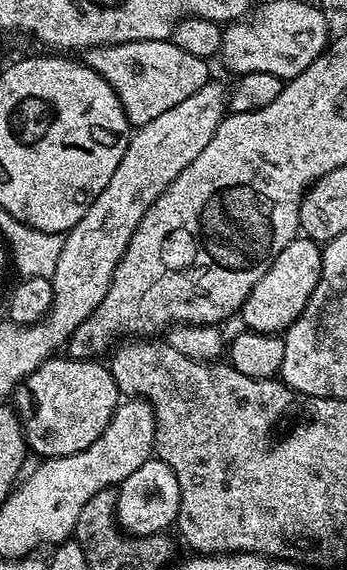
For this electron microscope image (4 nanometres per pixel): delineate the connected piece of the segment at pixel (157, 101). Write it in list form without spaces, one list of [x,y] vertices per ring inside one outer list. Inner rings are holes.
[[[171,39],[99,45],[86,50],[85,64],[111,84],[128,121],[135,127],[157,119],[157,115],[169,111],[169,107],[177,107],[177,103],[201,91],[209,80],[208,62],[189,55],[189,51],[181,51]]]

